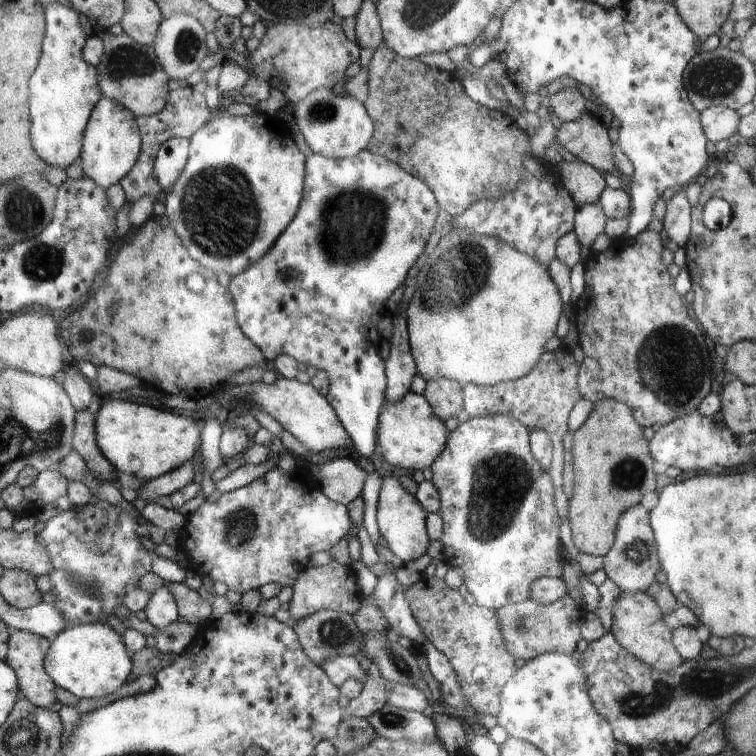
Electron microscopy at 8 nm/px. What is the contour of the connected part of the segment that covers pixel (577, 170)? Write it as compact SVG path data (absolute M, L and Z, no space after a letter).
M563 159L557 164L557 168L578 208L599 202L602 191L607 187L603 173L584 161L567 162Z

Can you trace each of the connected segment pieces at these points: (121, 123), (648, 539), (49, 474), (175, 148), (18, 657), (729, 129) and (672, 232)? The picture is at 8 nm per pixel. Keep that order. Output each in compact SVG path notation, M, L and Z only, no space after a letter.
M103 97L90 115L82 137L82 154L79 162L86 177L91 178L103 189L119 183L138 160L140 154L139 124L136 116L123 104Z
M642 506L630 508L620 515L617 522L615 541L612 548L603 556L603 571L621 592L645 592L654 583L654 574L658 572L656 558L656 540L652 536L650 512Z
M50 468L39 472L31 486L21 487L17 482L11 484L1 498L5 502L5 508L14 512L14 515L39 515L45 505L67 496L69 487L70 481L67 477L58 472L57 468Z
M172 137L160 145L154 160L154 170L161 190L168 190L178 182L189 155L190 140L187 138Z
M10 630L10 642L8 644L8 664L19 679L19 690L32 704L40 708L50 708L58 699L56 696L56 684L46 669L46 656L51 643L46 637L32 634L28 631Z
M720 105L710 106L702 111L700 118L702 118L702 128L706 138L713 143L728 140L730 136L739 132L741 117L732 108L724 108Z
M678 191L666 205L663 231L669 240L685 248L691 233L691 206L686 198L686 191Z

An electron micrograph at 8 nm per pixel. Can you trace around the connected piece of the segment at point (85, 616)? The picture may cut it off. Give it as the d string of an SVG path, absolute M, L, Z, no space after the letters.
M100 500L96 504L88 503L84 506L72 506L72 508L68 508L66 512L62 512L62 514L58 514L58 516L54 516L51 518L46 524L44 529L37 534L39 536L40 542L44 544L44 548L48 550L48 556L50 556L50 560L52 561L52 571L48 576L52 582L52 591L55 596L54 606L62 612L62 616L64 616L64 620L66 620L65 628L74 628L74 626L78 626L78 624L90 624L95 622L102 622L102 624L106 624L108 622L109 616L114 616L117 606L121 606L124 604L124 598L132 592L132 590L138 589L138 583L140 582L140 578L144 576L144 574L148 574L148 572L153 572L163 578L165 582L176 584L176 583L184 583L184 580L187 578L187 573L184 567L181 567L176 561L164 558L164 556L158 555L155 550L147 550L140 542L140 536L136 534L134 531L134 526L136 526L136 516L140 513L132 503L127 502L127 506L123 509L121 506L116 506L110 504L108 501Z

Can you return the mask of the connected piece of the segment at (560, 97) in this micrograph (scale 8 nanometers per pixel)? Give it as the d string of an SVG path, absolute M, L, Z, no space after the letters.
M567 87L549 95L552 111L561 123L576 122L582 114L588 112L590 103L577 88Z

